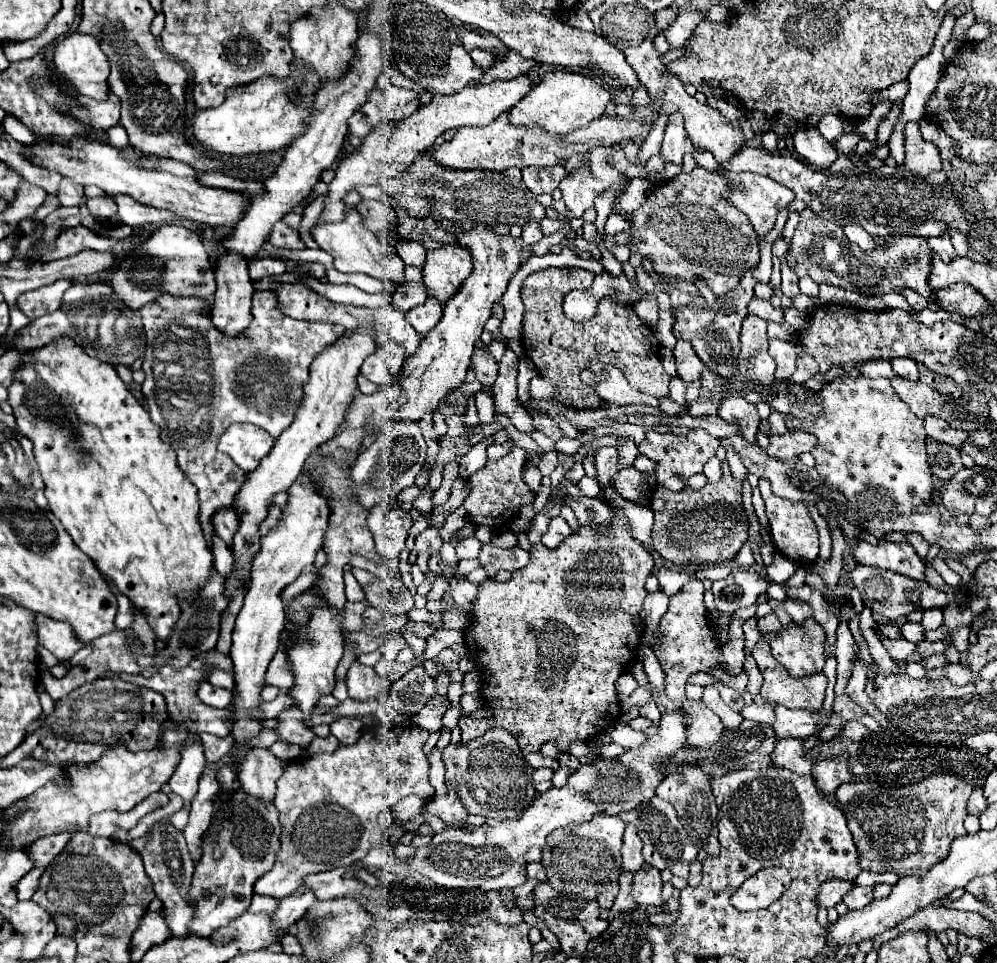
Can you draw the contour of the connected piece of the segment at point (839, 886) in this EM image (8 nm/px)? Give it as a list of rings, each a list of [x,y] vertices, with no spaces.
[[[828,880],[822,884],[820,892],[818,892],[818,904],[822,908],[830,908],[836,906],[844,894],[848,894],[848,890],[852,890],[852,886],[856,886],[854,882],[844,882],[844,880]]]

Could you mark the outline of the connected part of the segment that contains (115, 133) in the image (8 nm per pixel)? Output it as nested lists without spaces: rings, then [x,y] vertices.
[[[120,124],[106,131],[108,143],[116,148],[123,148],[129,143],[128,135],[124,127]]]

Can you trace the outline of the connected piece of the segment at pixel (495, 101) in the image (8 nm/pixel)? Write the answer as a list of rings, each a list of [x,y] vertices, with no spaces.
[[[516,76],[512,80],[496,80],[492,84],[482,84],[482,86],[468,86],[456,94],[434,94],[430,104],[420,106],[412,116],[404,118],[402,122],[396,122],[392,126],[382,124],[372,134],[368,134],[362,140],[362,148],[358,152],[352,152],[348,158],[340,162],[336,168],[334,180],[328,184],[328,198],[326,198],[326,208],[322,212],[322,220],[342,220],[346,206],[342,204],[342,198],[346,192],[354,190],[356,184],[378,184],[384,178],[394,178],[398,176],[406,166],[412,164],[412,160],[430,150],[446,130],[456,130],[460,126],[484,126],[492,122],[496,116],[502,112],[508,112],[516,102],[528,94],[532,88],[532,80],[528,76]]]

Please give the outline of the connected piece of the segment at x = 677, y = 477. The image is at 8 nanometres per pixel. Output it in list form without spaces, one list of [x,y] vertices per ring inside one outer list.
[[[648,428],[646,430],[646,440],[638,446],[638,450],[640,450],[640,454],[644,454],[644,456],[648,456],[648,458],[652,458],[656,462],[656,482],[658,484],[666,486],[666,488],[670,488],[674,492],[680,492],[686,486],[688,478],[694,476],[696,472],[700,472],[704,462],[714,456],[718,446],[720,446],[718,438],[710,436],[702,428],[690,430],[688,436],[660,434],[660,432],[654,432],[654,430]]]

